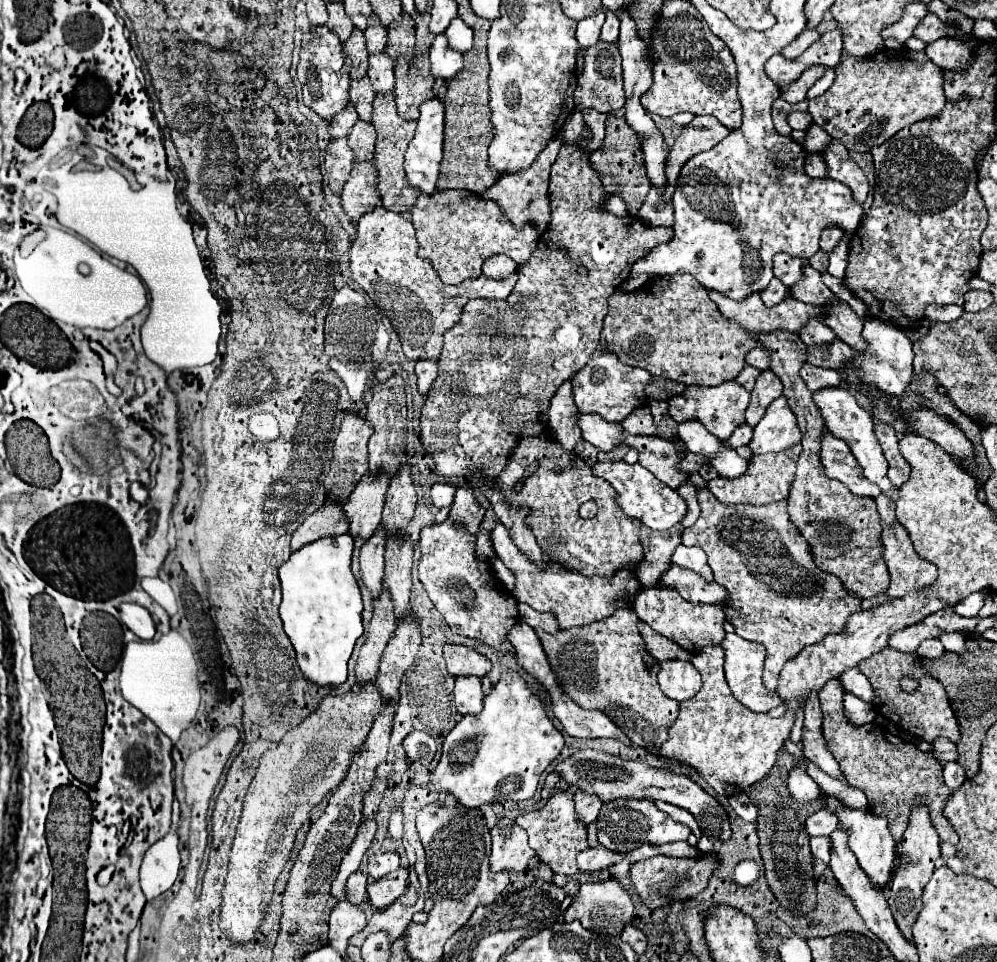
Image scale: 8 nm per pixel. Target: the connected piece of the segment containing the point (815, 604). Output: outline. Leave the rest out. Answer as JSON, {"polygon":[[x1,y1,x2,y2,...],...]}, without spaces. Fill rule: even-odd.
{"polygon":[[695,479,693,485,699,491,697,499,699,499,701,515,693,523,693,527,687,527,683,531,683,545,689,545,689,547,697,545,707,553,709,567,715,573,715,581,731,593,731,597,723,603,727,621,735,625,735,633,741,635,743,639,759,641,767,647,763,683,765,687,775,689,781,667,809,643,819,643,829,633,841,633,845,629,847,619,853,613,861,611,861,599,845,591,845,585,835,575,829,575,821,571,819,567,815,567,815,559,813,559,809,543,803,539,803,535,797,531,797,527,789,519,787,501,777,501,777,503,769,503,761,507,723,505,707,489,707,481,697,483]]}

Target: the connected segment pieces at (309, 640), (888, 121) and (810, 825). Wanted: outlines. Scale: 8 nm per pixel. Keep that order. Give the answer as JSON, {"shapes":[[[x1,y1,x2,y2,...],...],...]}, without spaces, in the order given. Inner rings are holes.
{"shapes":[[[337,535,333,539,319,539,309,545,303,545,299,551,291,553,287,563,279,567,279,579,283,591,279,613,285,625,285,633,295,647,297,663,305,679,319,687,339,687,341,683,345,683,347,661,353,653,355,641,363,635,363,625,361,625,363,603,357,581,349,569,351,553,353,553,353,539,349,535]],[[907,47,883,49,865,59,843,57,835,73,837,79,825,95,809,101,809,113,849,151,871,151,903,127,939,115,945,107,943,69,931,63,925,53]],[[821,809,813,815,807,817,805,821,805,831,809,837,819,837,819,835,831,835,839,825,839,819,835,815,831,815,829,811]]]}

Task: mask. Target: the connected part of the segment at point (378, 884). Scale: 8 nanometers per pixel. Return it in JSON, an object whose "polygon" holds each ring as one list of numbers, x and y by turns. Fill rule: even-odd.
{"polygon":[[399,869,389,873,387,877,373,881,367,885,367,895,369,895,369,903,375,909,385,909,389,907,393,901,397,901,403,891,407,889,407,869]]}

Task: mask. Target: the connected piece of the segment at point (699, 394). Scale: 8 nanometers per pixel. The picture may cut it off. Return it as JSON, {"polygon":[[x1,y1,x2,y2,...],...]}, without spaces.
{"polygon":[[727,381,717,387,695,387,693,385,683,395,669,399,669,413,677,423,695,419,695,421,701,421,719,439,729,439,733,429,745,423,747,403,749,403,749,391,745,391,735,381]]}

